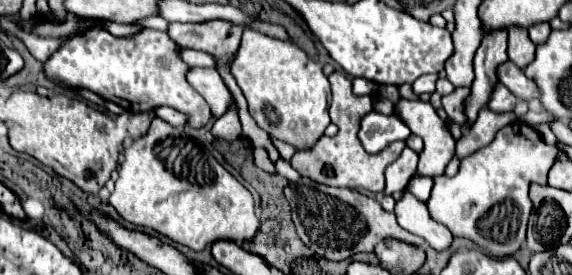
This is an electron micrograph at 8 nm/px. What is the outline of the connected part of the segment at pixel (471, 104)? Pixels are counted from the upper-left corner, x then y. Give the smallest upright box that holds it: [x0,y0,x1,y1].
[464,31,508,127]

